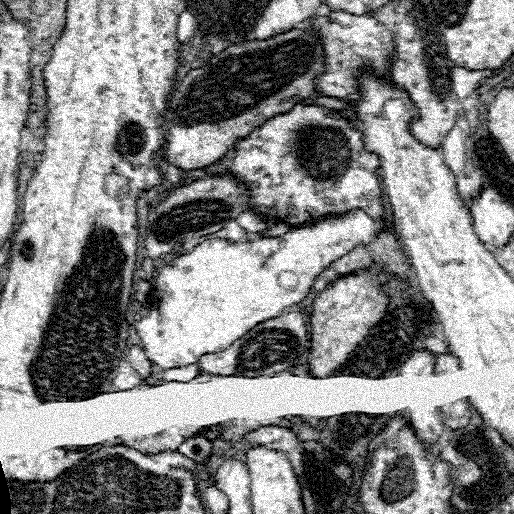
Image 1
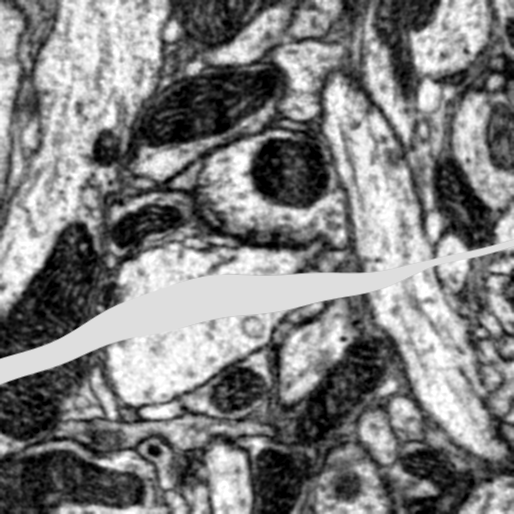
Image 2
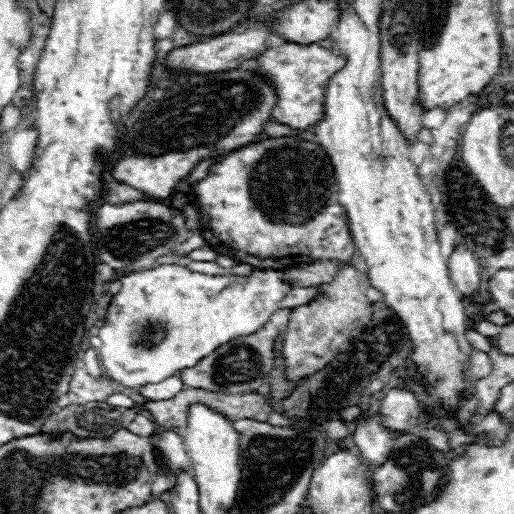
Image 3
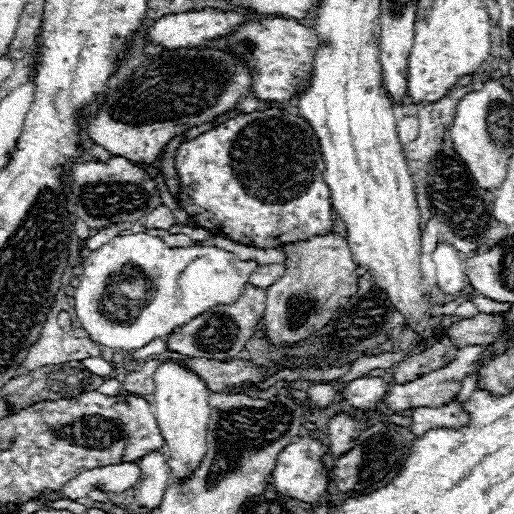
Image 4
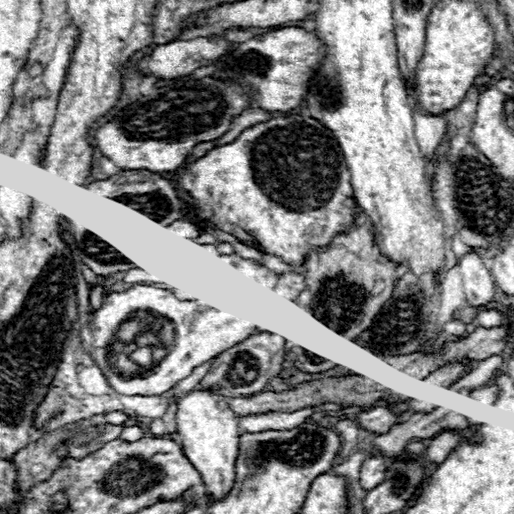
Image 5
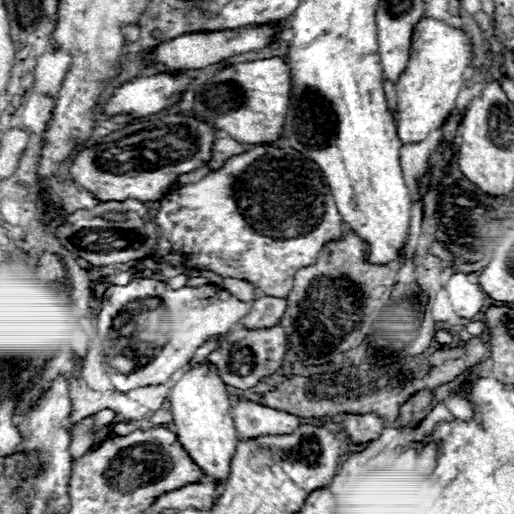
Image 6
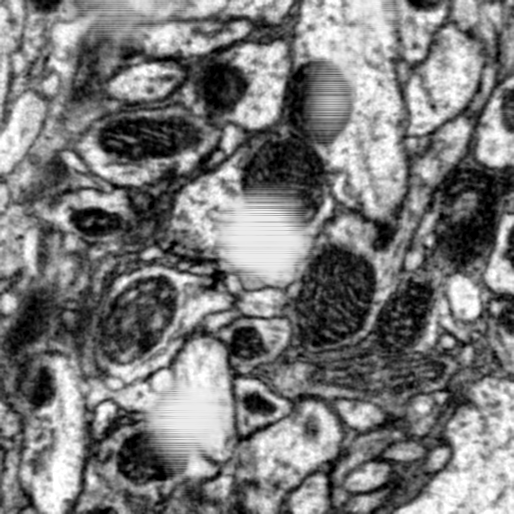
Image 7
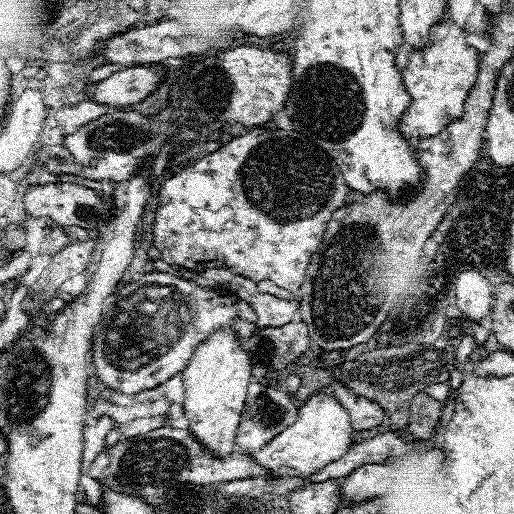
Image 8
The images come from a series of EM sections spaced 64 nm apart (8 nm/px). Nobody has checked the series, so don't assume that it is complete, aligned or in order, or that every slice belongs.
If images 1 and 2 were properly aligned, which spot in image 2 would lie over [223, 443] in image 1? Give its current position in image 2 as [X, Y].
[185, 450]

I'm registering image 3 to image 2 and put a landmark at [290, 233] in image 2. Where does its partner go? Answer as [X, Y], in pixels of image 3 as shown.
[292, 249]

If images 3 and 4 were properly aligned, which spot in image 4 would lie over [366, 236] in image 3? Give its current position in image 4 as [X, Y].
[348, 216]

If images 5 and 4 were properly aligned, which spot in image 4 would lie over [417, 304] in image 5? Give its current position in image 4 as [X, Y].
[390, 295]

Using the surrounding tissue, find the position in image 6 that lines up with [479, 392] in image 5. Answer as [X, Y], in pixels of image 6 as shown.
[465, 404]

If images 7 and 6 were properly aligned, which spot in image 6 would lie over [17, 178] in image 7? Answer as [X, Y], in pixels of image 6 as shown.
[7, 201]

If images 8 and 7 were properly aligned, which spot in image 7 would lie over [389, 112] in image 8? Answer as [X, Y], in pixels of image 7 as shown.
[379, 112]

